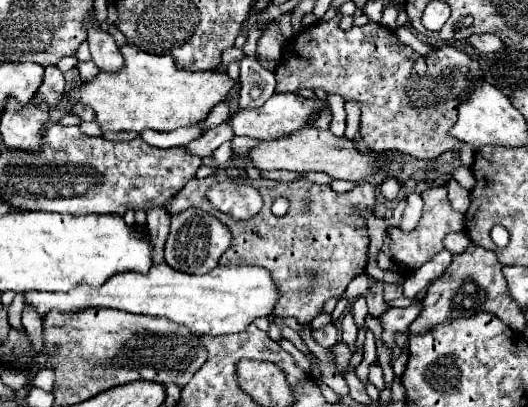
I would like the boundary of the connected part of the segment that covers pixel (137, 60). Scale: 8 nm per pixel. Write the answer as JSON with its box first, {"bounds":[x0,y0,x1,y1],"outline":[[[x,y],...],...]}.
{"bounds":[68,45,234,133],"outline":[[[134,45],[120,47],[120,53],[124,57],[124,67],[120,71],[114,71],[114,73],[100,71],[94,79],[80,81],[68,93],[68,103],[70,105],[80,103],[80,105],[90,105],[94,109],[96,123],[100,125],[102,131],[136,131],[136,133],[140,133],[142,129],[172,131],[172,129],[178,129],[178,127],[184,127],[184,125],[196,125],[198,121],[206,119],[208,111],[216,103],[226,99],[228,91],[234,85],[234,81],[226,73],[176,69],[172,57],[168,57],[168,55],[150,55],[150,53],[138,51]]]}

